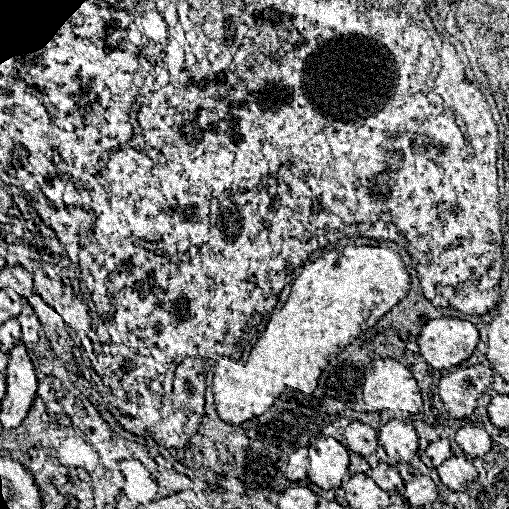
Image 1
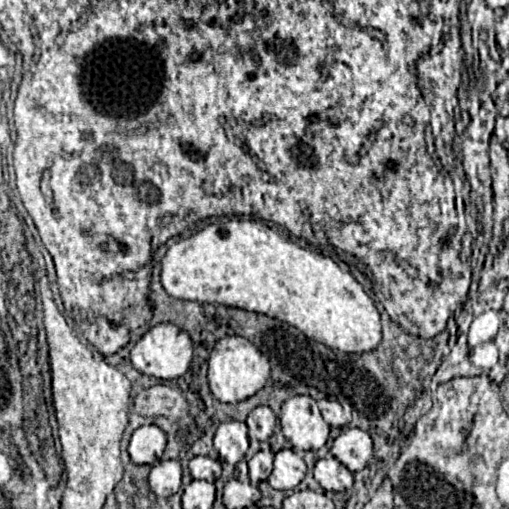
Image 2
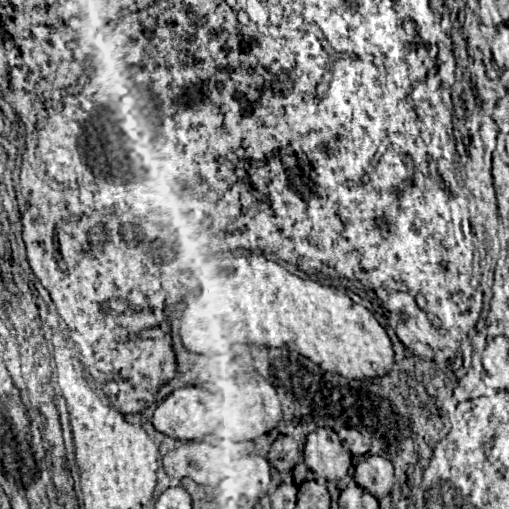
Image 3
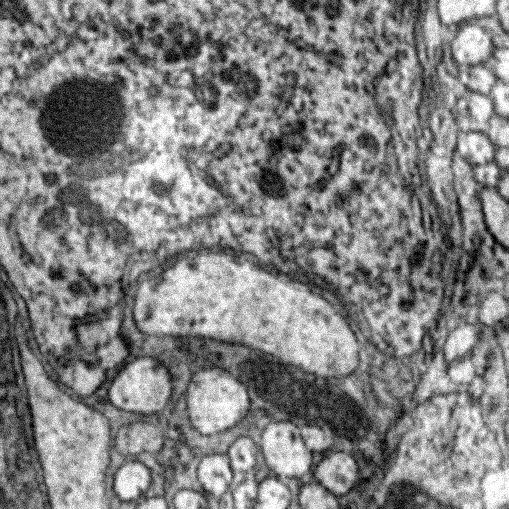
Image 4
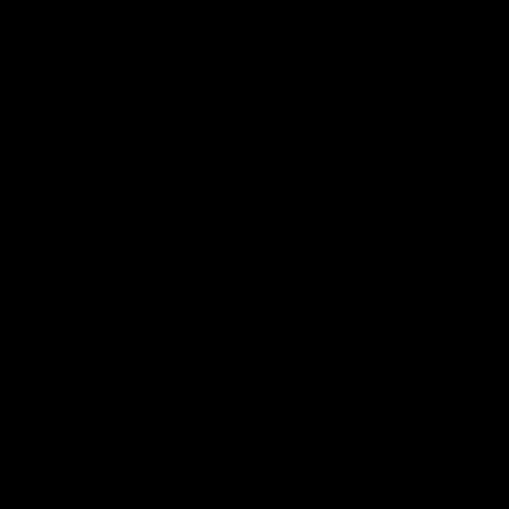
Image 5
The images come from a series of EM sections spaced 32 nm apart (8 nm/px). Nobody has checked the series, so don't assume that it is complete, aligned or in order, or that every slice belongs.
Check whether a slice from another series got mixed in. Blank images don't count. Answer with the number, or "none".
none

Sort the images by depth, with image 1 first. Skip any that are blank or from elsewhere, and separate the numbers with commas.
1, 3, 2, 4

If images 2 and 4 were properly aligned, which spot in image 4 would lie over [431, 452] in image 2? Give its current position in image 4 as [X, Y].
[415, 471]

